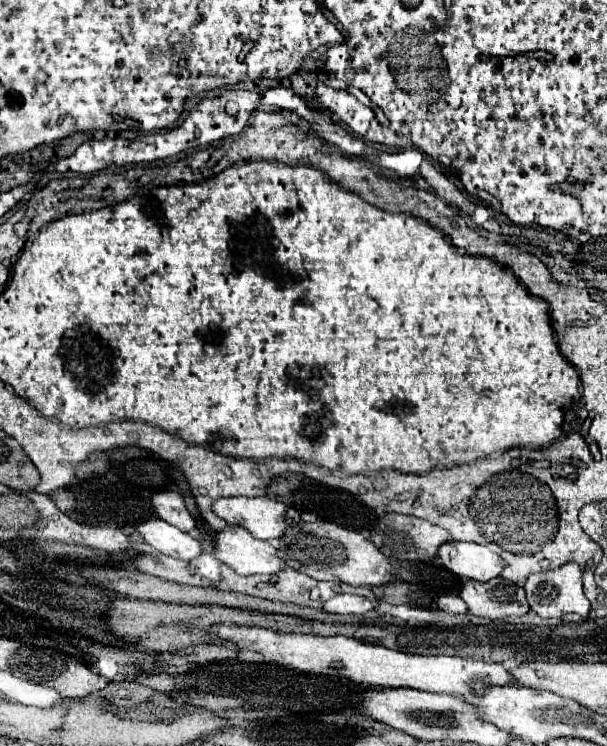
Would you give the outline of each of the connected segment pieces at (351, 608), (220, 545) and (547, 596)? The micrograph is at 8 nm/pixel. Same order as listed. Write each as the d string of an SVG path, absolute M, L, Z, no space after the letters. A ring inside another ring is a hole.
M335 595L325 603L325 611L339 613L339 615L367 615L369 611L375 611L379 605L377 599L365 599L359 595Z
M225 527L217 531L213 553L239 575L273 575L285 567L277 559L277 549L261 539L253 539L243 527Z
M565 563L557 569L551 571L541 571L541 573L531 573L525 581L525 591L527 591L527 603L529 607L541 615L541 617L555 617L561 619L561 613L577 613L583 619L587 617L591 605L589 599L583 593L583 583L581 583L581 567L577 563Z

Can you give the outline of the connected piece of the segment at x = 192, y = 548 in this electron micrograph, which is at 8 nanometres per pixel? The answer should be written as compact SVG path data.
M161 519L141 521L135 529L139 531L139 535L143 537L145 543L149 543L151 547L155 547L157 551L161 551L169 557L191 561L193 557L197 557L201 553L199 541L195 541L189 533L185 533Z

